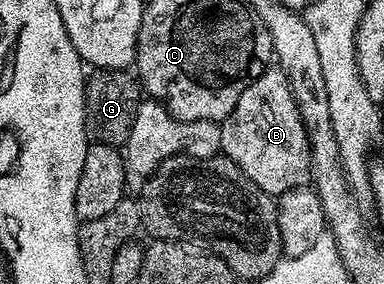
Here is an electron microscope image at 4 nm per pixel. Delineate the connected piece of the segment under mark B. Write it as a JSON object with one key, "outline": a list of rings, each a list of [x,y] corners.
{"outline":[[[269,66],[246,89],[242,89],[242,97],[238,97],[238,105],[220,123],[222,133],[222,145],[220,150],[225,159],[234,161],[238,169],[258,189],[262,189],[268,195],[279,197],[299,187],[309,186],[312,178],[312,150],[308,144],[308,134],[304,128],[302,117],[298,113],[298,105],[294,101],[294,93],[290,89],[290,81],[286,73],[279,66]]]}

